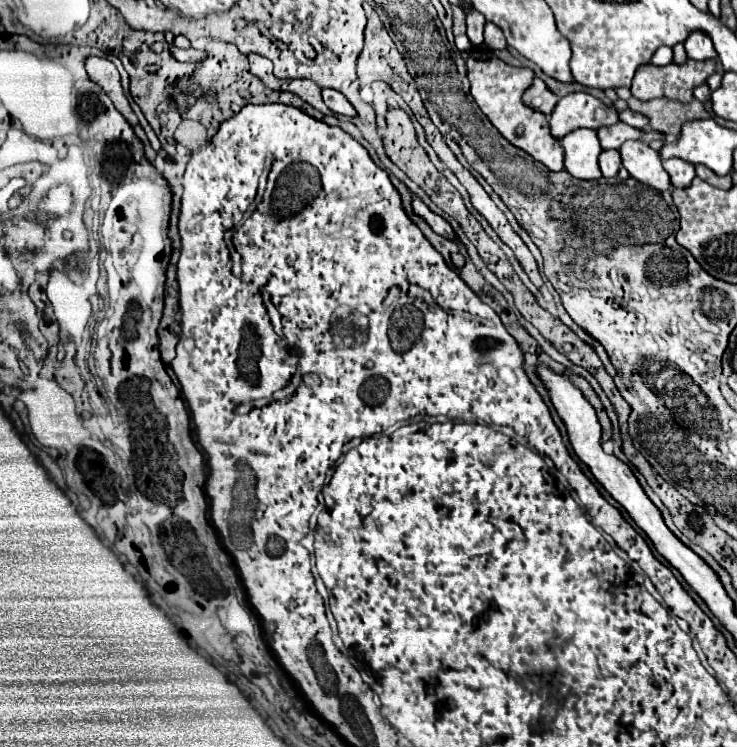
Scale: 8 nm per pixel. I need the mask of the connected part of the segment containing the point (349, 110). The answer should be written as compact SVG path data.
M323 90L323 102L335 112L335 114L343 114L343 116L355 116L357 110L353 108L353 104L337 90Z

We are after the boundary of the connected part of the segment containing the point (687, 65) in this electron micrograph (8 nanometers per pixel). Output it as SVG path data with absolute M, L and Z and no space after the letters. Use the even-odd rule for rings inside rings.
M691 58L683 64L671 62L669 66L643 64L635 72L631 92L639 100L669 98L687 104L693 100L693 90L715 74L715 66L715 60L697 62Z

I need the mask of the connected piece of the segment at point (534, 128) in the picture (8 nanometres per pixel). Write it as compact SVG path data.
M469 50L465 52L467 62L467 76L471 82L471 96L475 98L481 112L489 118L489 122L517 148L531 154L535 160L543 162L549 170L561 170L563 168L563 146L561 140L555 138L549 130L549 118L527 106L523 102L525 90L533 84L535 72L531 68L513 68L499 60L491 50Z

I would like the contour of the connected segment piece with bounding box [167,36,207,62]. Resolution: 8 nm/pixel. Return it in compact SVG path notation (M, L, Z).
M167 36L169 40L169 50L171 54L181 60L181 62L203 62L207 58L207 52L201 52L201 50L195 50L195 48L187 48L187 50L179 50L175 46L171 46L171 36Z

